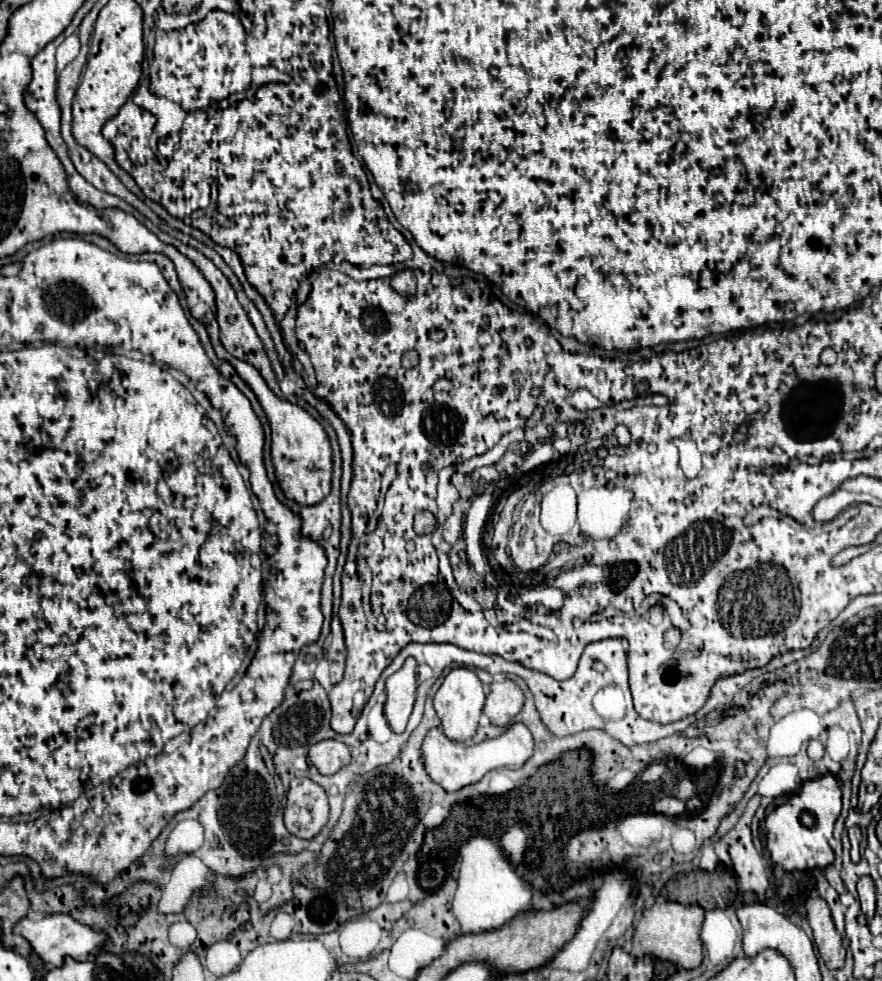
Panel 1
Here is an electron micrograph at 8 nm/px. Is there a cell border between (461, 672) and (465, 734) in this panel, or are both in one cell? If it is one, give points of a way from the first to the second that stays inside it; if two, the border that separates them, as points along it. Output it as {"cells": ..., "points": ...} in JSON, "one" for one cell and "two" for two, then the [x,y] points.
{"cells":"one","points":[[467,702],[463,726]]}

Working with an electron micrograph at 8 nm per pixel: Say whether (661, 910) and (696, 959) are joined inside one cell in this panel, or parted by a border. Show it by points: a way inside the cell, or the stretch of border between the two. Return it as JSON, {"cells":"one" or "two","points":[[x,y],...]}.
{"cells":"one","points":[[669,940]]}

